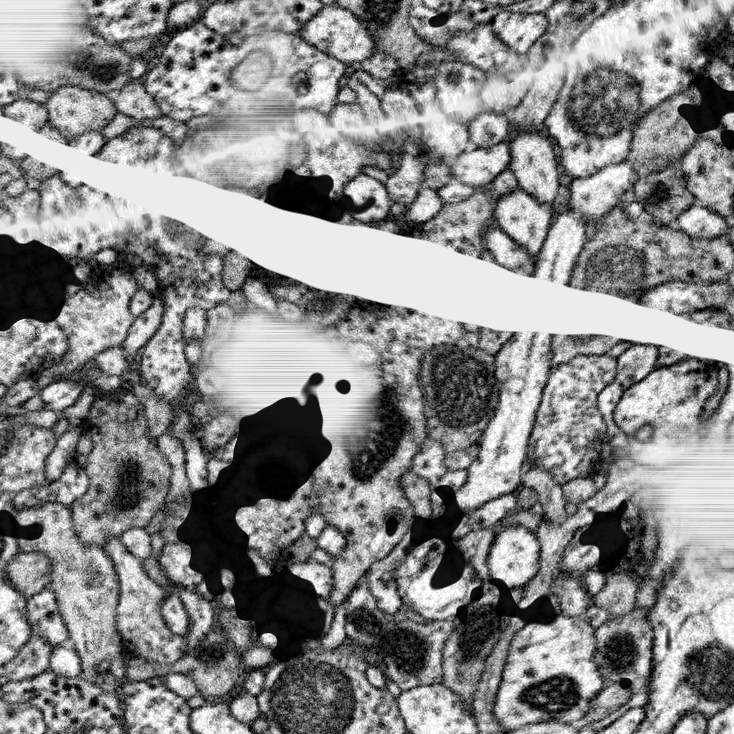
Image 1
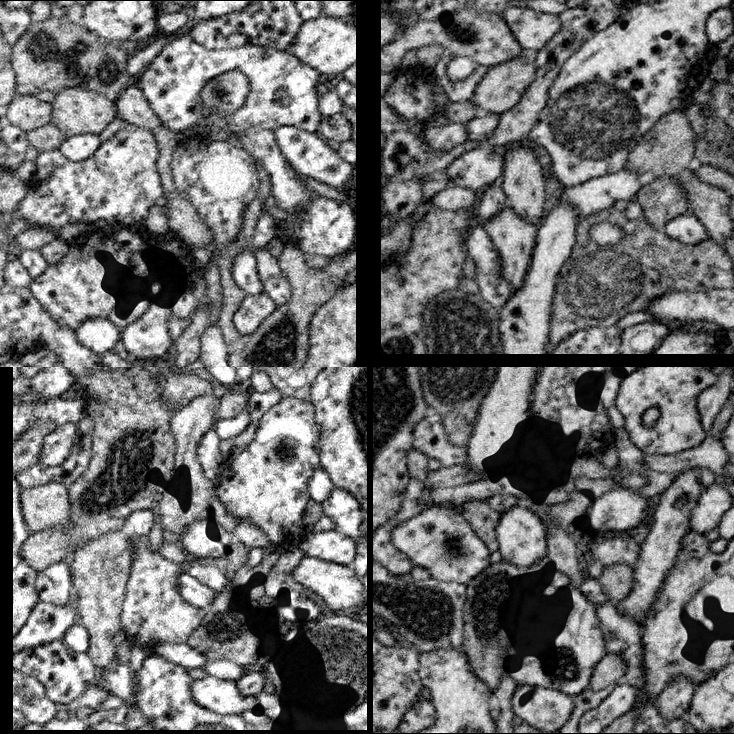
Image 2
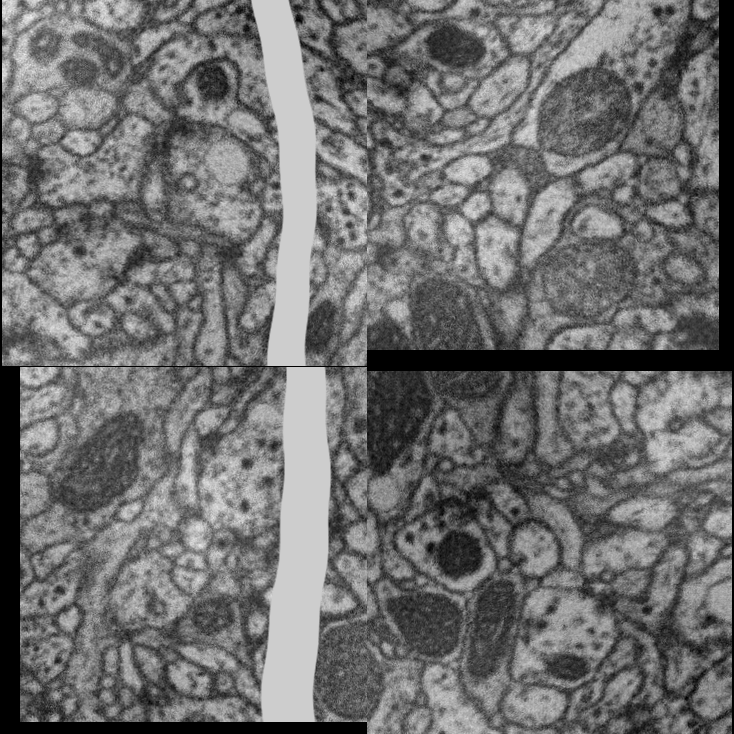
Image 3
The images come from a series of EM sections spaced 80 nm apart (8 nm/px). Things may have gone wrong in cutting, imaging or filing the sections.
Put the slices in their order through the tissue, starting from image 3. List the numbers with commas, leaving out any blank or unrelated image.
3, 2, 1

